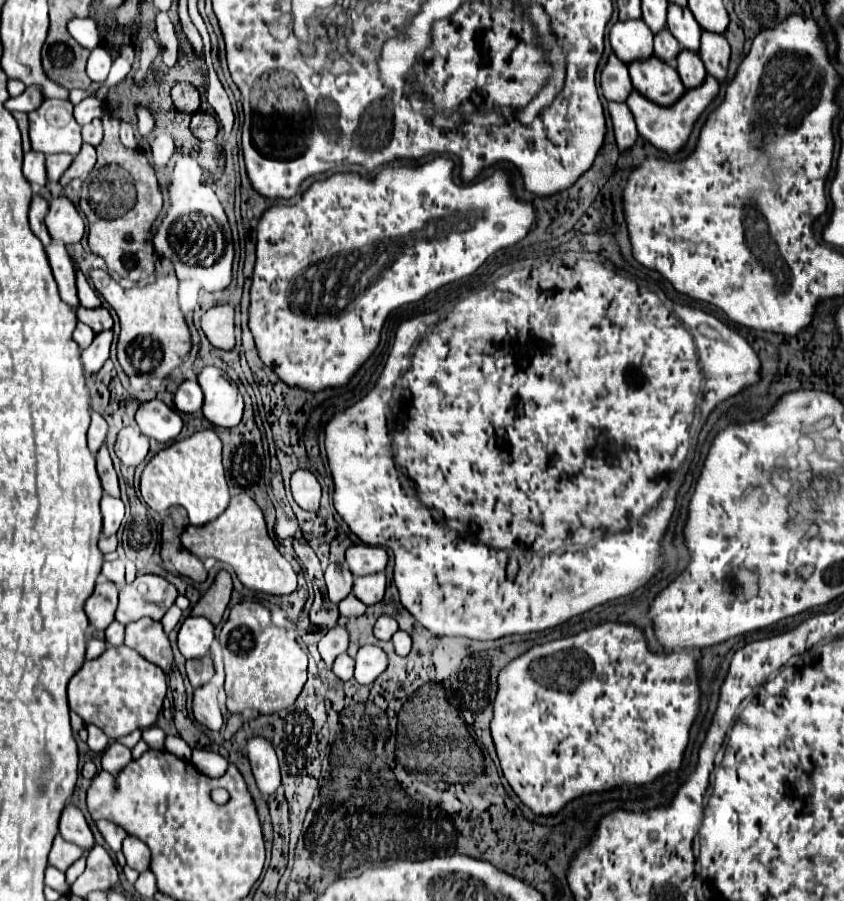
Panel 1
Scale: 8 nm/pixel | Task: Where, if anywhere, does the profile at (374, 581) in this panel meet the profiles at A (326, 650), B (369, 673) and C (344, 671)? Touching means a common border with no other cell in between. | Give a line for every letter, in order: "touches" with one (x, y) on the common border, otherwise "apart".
A: apart
B: apart
C: apart

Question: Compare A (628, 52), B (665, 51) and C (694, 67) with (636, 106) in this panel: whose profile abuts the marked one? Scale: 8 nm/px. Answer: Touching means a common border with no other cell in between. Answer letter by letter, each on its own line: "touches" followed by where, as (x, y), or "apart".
A: apart
B: apart
C: touches (699, 85)

